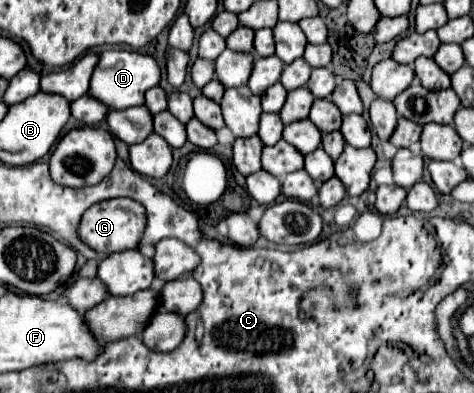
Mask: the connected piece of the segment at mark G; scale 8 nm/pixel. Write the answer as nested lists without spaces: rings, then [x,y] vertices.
[[[110,198],[110,200],[90,206],[84,212],[80,226],[78,226],[78,238],[94,252],[114,254],[114,252],[122,252],[128,248],[136,248],[142,236],[144,224],[146,224],[146,210],[138,202],[130,198]]]

